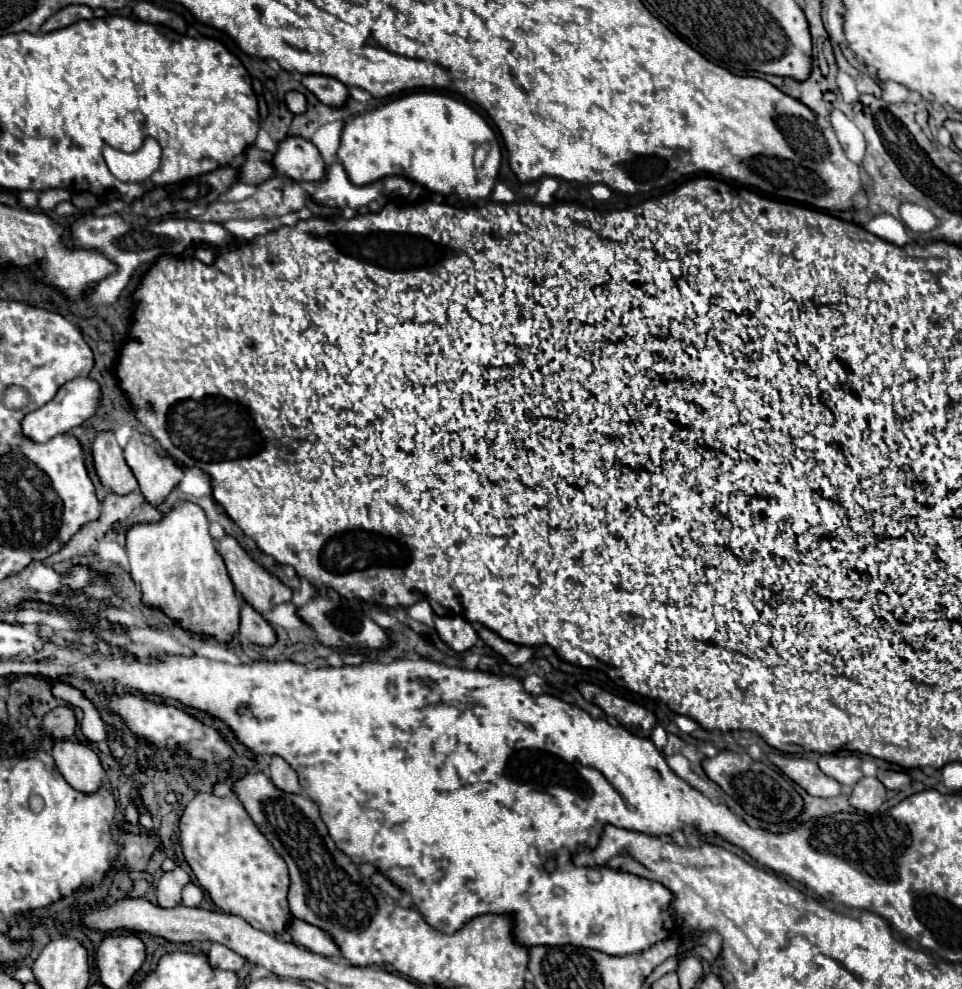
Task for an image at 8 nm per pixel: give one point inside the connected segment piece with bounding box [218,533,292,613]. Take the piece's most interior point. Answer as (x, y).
(261, 589)

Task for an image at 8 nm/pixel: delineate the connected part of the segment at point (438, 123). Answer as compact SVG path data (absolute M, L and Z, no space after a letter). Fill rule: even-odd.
M410 93L394 101L388 101L370 113L352 117L344 125L338 159L344 165L350 181L358 187L396 175L396 177L406 177L412 183L418 183L432 193L440 193L440 195L454 193L460 199L470 199L470 201L488 199L500 171L500 149L490 125L466 103L460 103L442 93ZM480 145L488 145L488 155L484 165L476 169L472 157Z

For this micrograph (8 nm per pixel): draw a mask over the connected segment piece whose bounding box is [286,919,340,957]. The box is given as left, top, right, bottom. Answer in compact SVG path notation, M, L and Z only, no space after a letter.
M290 919L286 931L292 935L292 941L296 945L302 945L302 947L306 947L306 949L310 949L314 953L326 955L326 957L330 957L330 955L338 957L340 955L336 943L332 941L332 937L326 931L322 931L322 929L314 927L314 925L308 925L308 923L300 921L300 919Z

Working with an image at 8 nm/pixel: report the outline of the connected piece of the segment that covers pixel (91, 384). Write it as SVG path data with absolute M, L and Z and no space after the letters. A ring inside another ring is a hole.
M76 377L68 383L64 383L52 401L48 401L44 407L40 407L24 417L22 433L38 443L44 443L60 433L68 433L72 427L82 425L86 419L90 419L96 413L96 409L100 407L100 399L102 399L102 389L100 389L98 381L94 381L90 377Z

